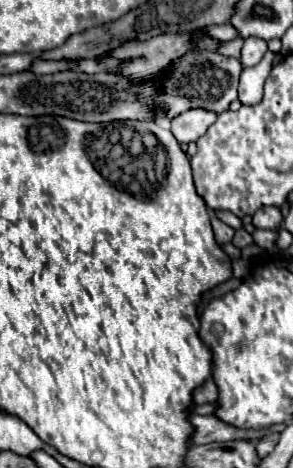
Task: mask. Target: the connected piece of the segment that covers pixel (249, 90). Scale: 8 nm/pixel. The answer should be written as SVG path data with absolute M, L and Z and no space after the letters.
M266 52L262 62L254 68L244 68L242 78L240 78L240 86L238 86L238 100L244 106L254 106L262 100L262 86L266 76L272 70L272 63L274 60L274 52Z

